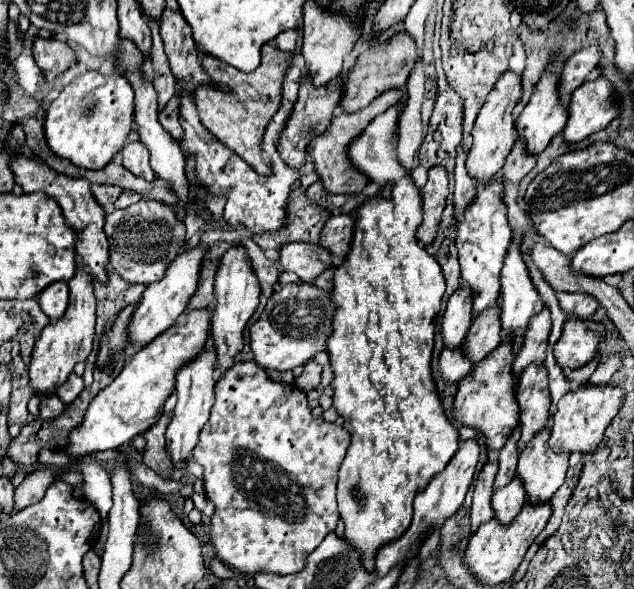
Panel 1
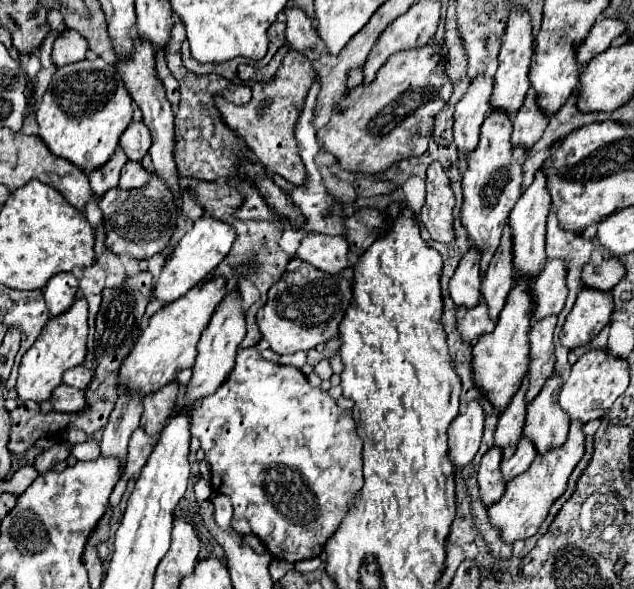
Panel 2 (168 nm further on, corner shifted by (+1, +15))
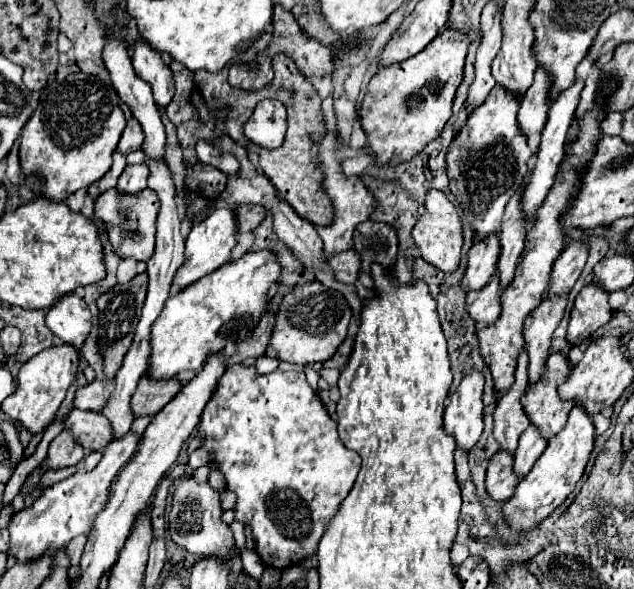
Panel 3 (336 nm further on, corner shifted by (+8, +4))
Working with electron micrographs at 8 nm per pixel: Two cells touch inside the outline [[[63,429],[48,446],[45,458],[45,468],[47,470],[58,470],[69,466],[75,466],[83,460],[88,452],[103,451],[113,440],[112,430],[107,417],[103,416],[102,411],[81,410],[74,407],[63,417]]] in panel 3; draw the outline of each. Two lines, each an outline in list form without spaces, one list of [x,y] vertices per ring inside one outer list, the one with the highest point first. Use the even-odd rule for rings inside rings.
[[[74,407],[63,417],[63,429],[77,439],[86,453],[103,451],[113,440],[112,430],[102,411]]]
[[[68,430],[59,433],[48,446],[45,458],[47,470],[58,470],[69,466],[75,466],[86,455],[81,443],[77,441]]]

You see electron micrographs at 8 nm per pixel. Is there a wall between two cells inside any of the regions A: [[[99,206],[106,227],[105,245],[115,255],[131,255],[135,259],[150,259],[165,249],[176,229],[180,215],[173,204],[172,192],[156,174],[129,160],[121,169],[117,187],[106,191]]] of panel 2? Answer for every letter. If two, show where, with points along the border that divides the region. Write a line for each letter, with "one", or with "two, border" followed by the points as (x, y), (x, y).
A: two, border (153, 174), (141, 186), (124, 189), (119, 186), (117, 187)

